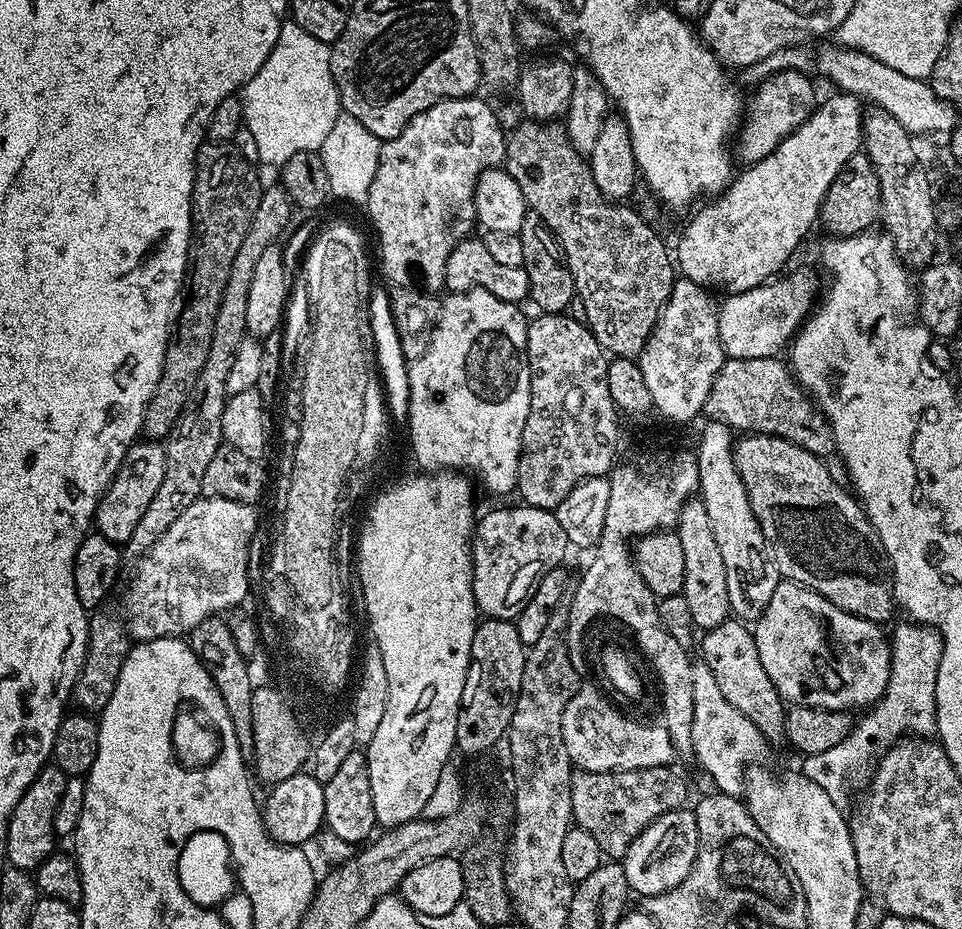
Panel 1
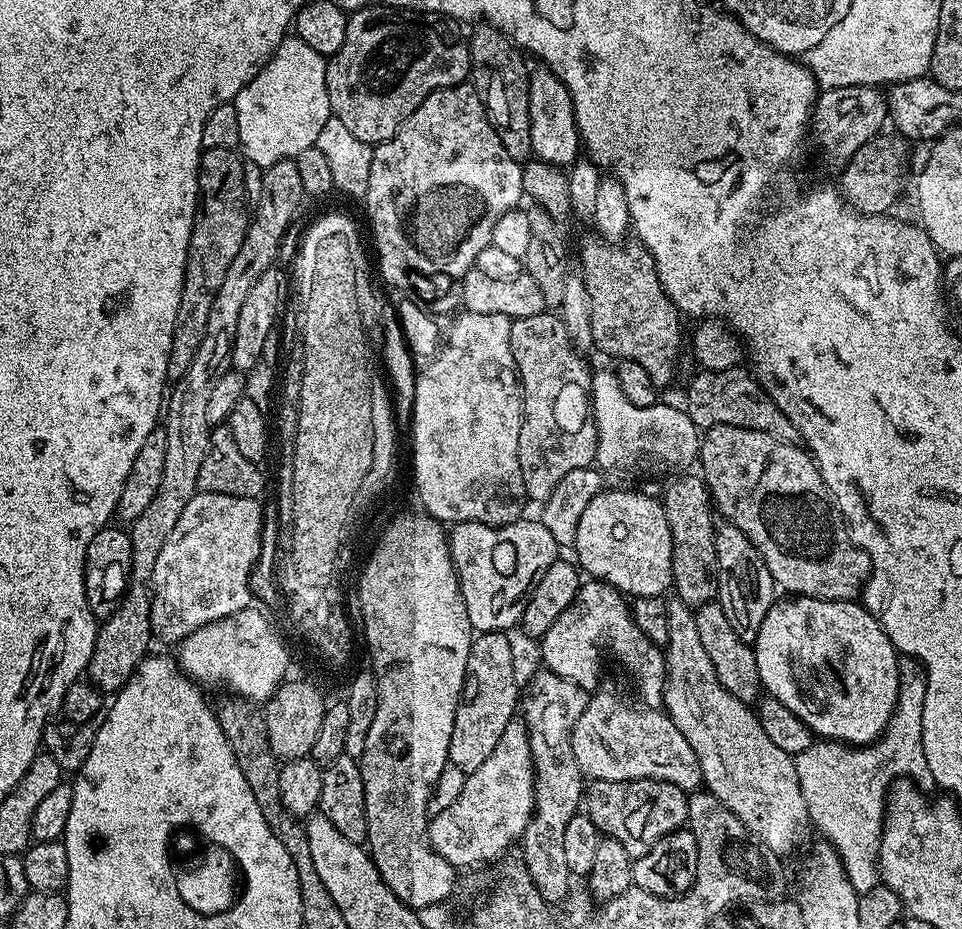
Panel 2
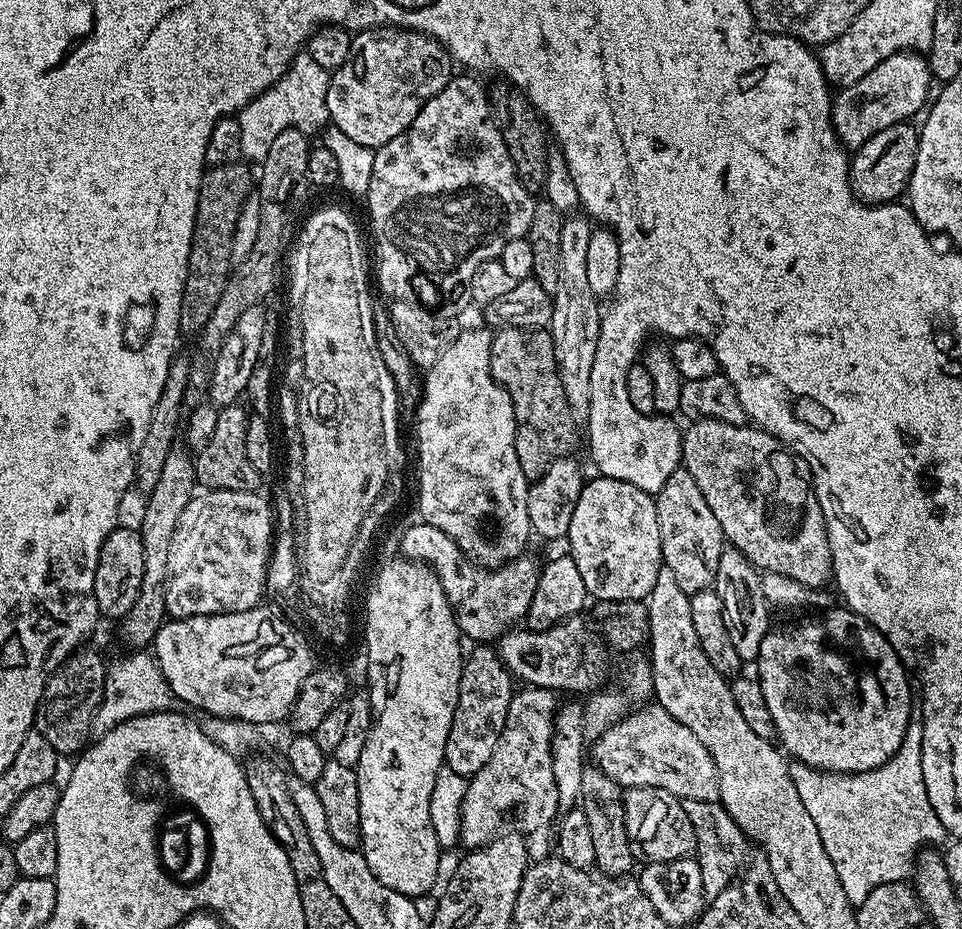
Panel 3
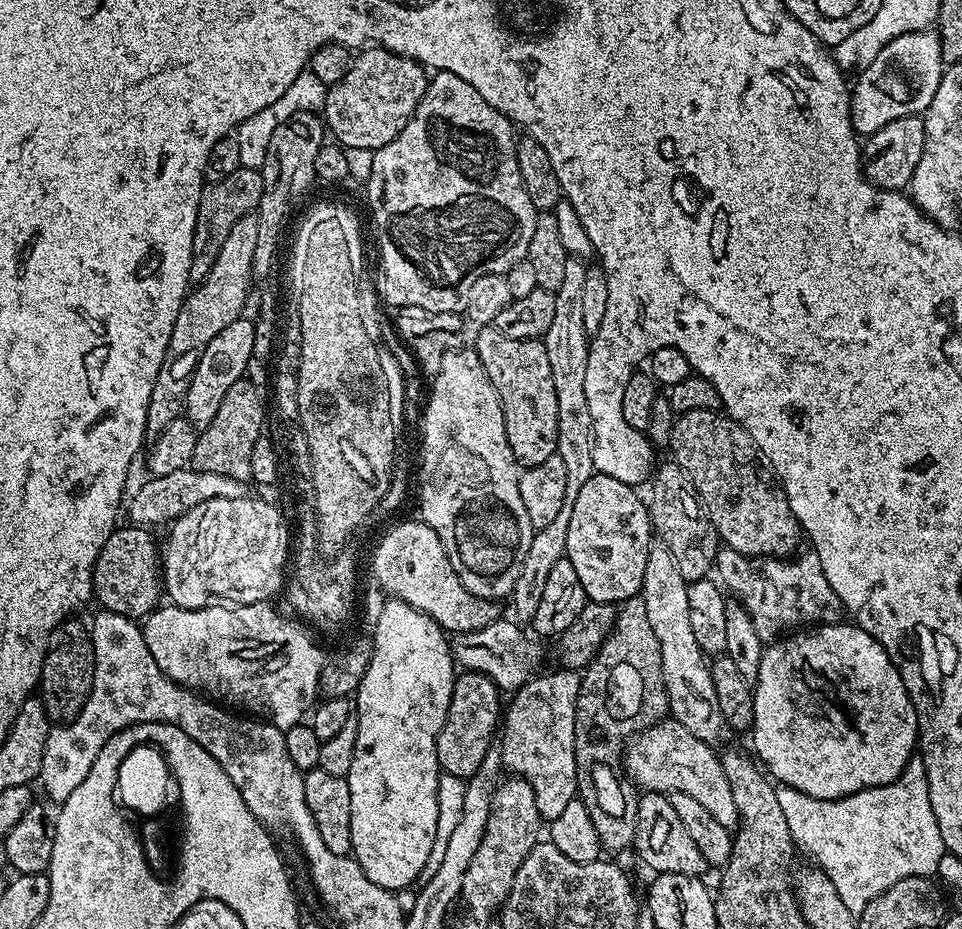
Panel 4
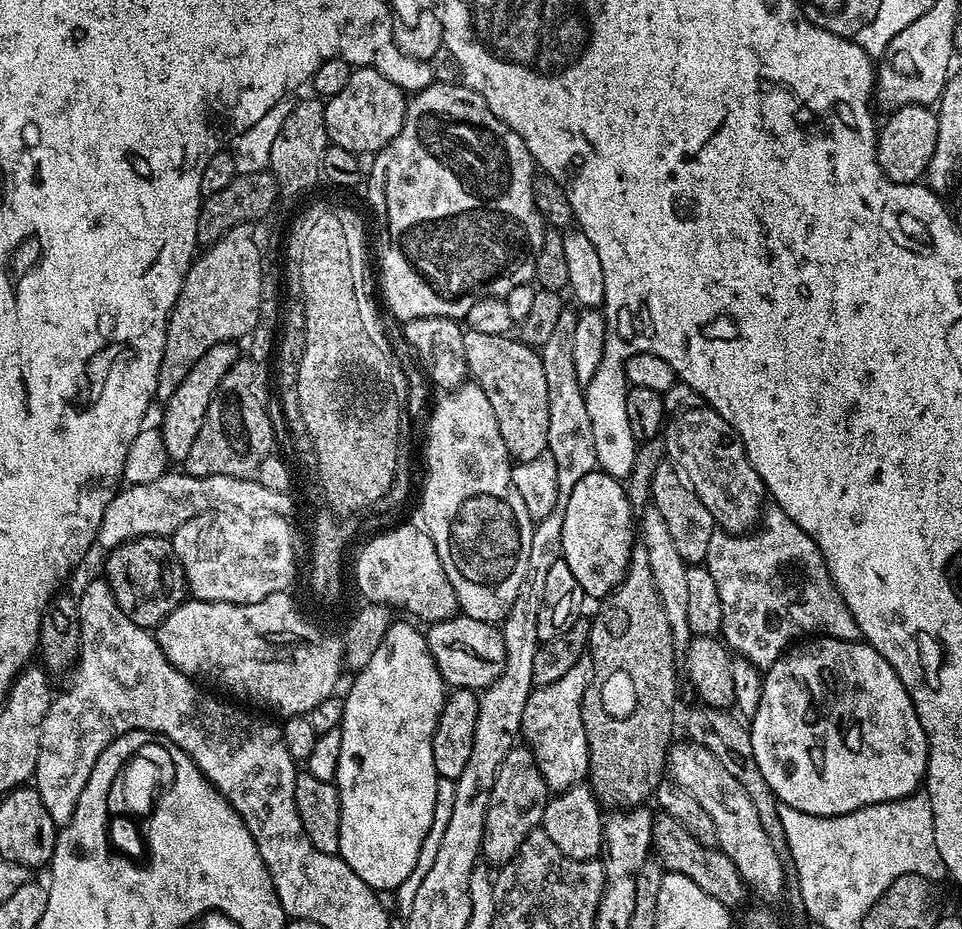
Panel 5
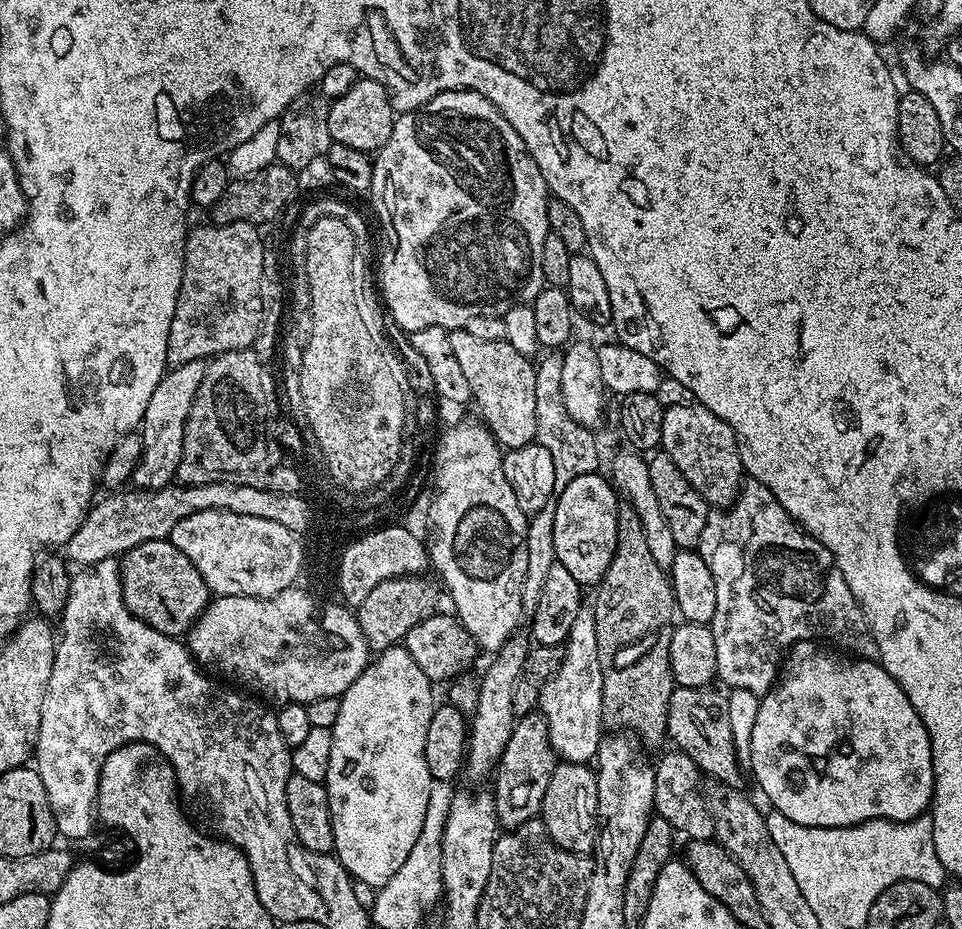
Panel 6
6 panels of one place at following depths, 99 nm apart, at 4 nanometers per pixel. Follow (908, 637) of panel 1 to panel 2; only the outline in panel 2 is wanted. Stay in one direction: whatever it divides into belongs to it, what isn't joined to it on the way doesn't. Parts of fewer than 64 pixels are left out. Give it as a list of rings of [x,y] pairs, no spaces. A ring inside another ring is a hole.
[[[911,658],[901,659],[898,702],[886,730],[874,743],[849,746],[838,740],[821,739],[794,758],[798,770],[798,786],[802,786],[802,798],[808,807],[808,819],[824,835],[821,837],[840,855],[846,878],[850,878],[850,886],[854,886],[858,894],[881,883],[880,839],[884,833],[884,801],[888,798],[889,788],[896,781],[905,778],[913,782],[928,782],[932,779],[922,750],[922,710],[926,706],[927,681],[923,664]]]

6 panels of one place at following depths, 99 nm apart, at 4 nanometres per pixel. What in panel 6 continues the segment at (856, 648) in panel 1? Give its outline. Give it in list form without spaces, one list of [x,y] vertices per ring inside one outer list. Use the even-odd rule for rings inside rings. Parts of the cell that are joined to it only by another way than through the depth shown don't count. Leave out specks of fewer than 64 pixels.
[[[800,640],[788,649],[776,683],[765,696],[760,697],[758,718],[754,721],[750,767],[757,786],[764,791],[765,798],[772,803],[771,807],[775,811],[786,814],[790,822],[798,822],[802,826],[841,828],[871,820],[912,820],[915,816],[925,815],[932,803],[930,738],[926,734],[926,726],[921,722],[920,715],[916,713],[914,706],[910,706],[910,698],[906,698],[902,686],[898,686],[896,679],[876,660],[849,658],[814,640]]]

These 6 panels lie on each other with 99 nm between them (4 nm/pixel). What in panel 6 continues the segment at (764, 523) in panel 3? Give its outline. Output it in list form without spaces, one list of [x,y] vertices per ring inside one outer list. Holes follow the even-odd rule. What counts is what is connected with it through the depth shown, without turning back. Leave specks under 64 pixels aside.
[[[695,402],[665,408],[660,448],[663,455],[669,456],[674,466],[686,474],[690,486],[694,486],[694,490],[698,490],[698,494],[702,494],[704,501],[713,509],[723,510],[735,502],[746,473],[734,430],[730,430],[722,418]]]

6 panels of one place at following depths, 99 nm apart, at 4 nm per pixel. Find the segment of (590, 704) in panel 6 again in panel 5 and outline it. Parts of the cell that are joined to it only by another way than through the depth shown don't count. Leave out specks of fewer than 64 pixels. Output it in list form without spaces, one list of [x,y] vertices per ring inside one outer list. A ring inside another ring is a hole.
[[[582,659],[570,666],[570,670],[566,670],[558,682],[550,682],[550,686],[541,688],[533,687],[526,710],[522,710],[520,734],[523,743],[534,754],[538,770],[553,793],[565,792],[588,775],[588,747],[580,703],[591,680],[591,659]]]

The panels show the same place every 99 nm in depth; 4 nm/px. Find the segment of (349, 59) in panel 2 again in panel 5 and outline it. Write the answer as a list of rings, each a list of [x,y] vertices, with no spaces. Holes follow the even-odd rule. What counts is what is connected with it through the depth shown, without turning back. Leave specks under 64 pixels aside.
[[[353,67],[350,82],[333,96],[327,97],[324,105],[326,134],[331,143],[342,146],[342,150],[360,153],[362,151],[381,152],[402,130],[408,100],[403,88],[399,88],[390,78],[383,76],[377,68]]]

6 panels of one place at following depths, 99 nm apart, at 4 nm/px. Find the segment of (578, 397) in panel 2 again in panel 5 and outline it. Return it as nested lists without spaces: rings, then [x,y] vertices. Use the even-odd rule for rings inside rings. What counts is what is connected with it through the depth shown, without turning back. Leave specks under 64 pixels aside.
[[[468,330],[464,341],[468,375],[482,386],[482,394],[490,398],[508,455],[516,462],[530,462],[530,458],[538,458],[547,452],[550,394],[546,394],[546,370],[542,370],[539,351],[511,335],[478,334]]]

